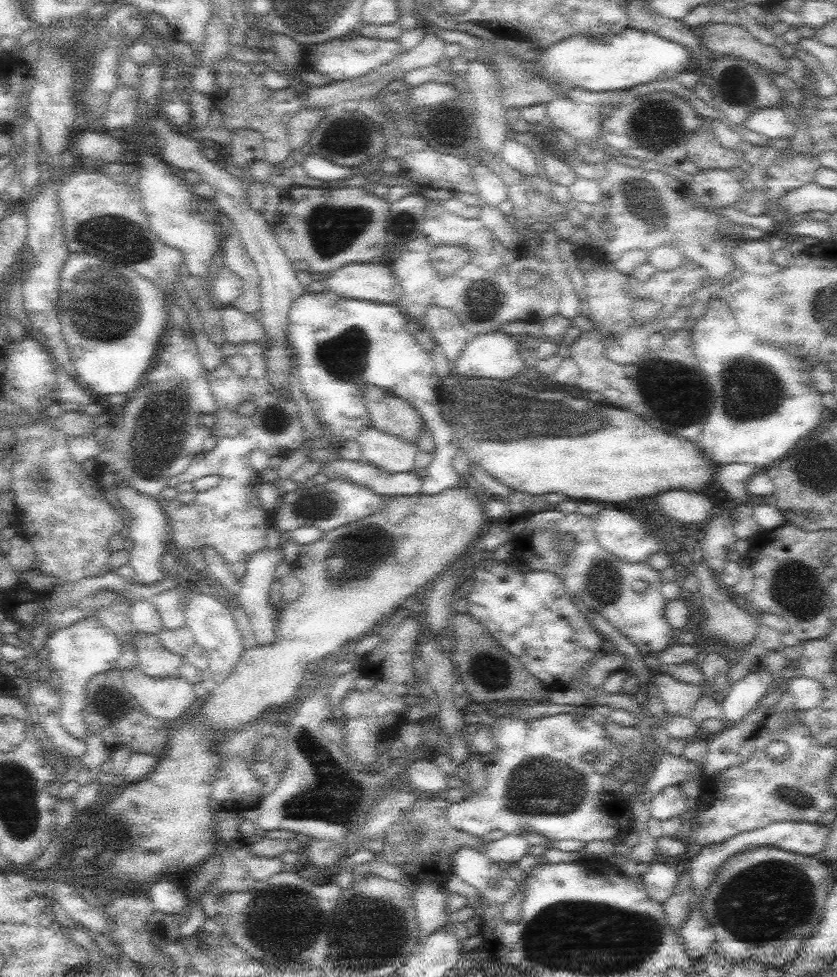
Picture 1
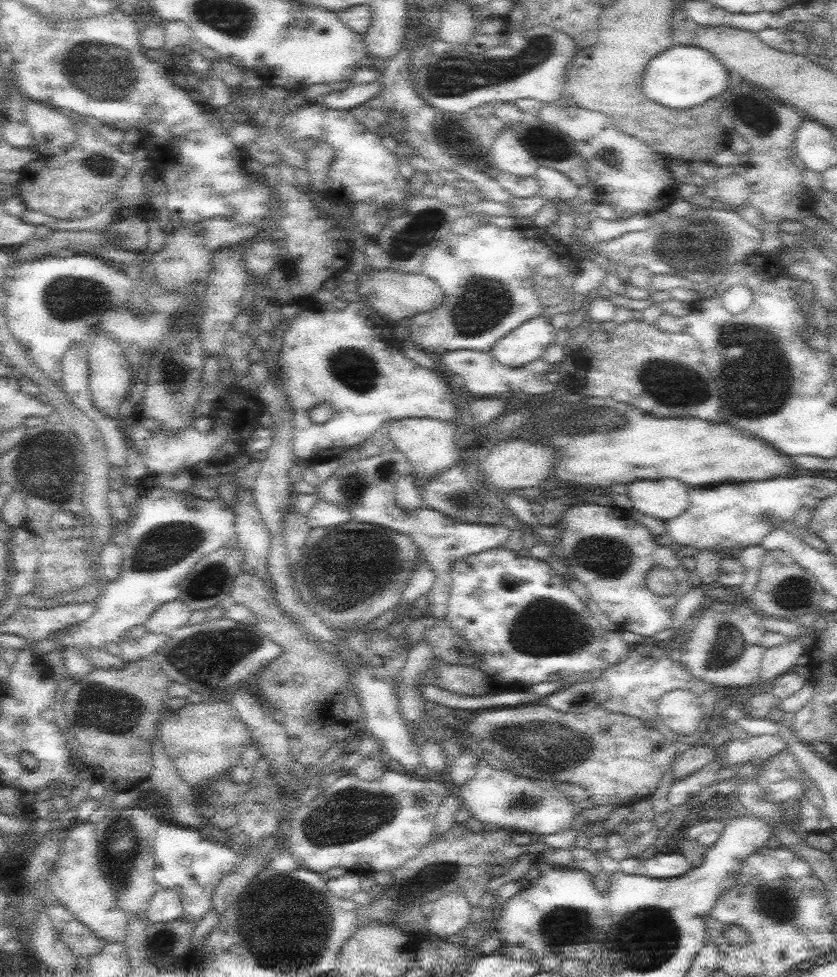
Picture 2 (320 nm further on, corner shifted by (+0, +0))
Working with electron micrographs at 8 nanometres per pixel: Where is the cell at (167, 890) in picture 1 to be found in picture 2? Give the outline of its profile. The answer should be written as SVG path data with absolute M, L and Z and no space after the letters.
M175 888L159 890L152 895L146 913L149 922L154 924L172 922L182 918L184 912L180 892Z

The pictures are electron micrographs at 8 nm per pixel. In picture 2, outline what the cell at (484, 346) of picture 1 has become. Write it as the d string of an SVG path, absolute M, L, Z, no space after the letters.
M536 315L505 334L490 350L493 357L511 367L524 366L540 358L558 334L550 319Z

